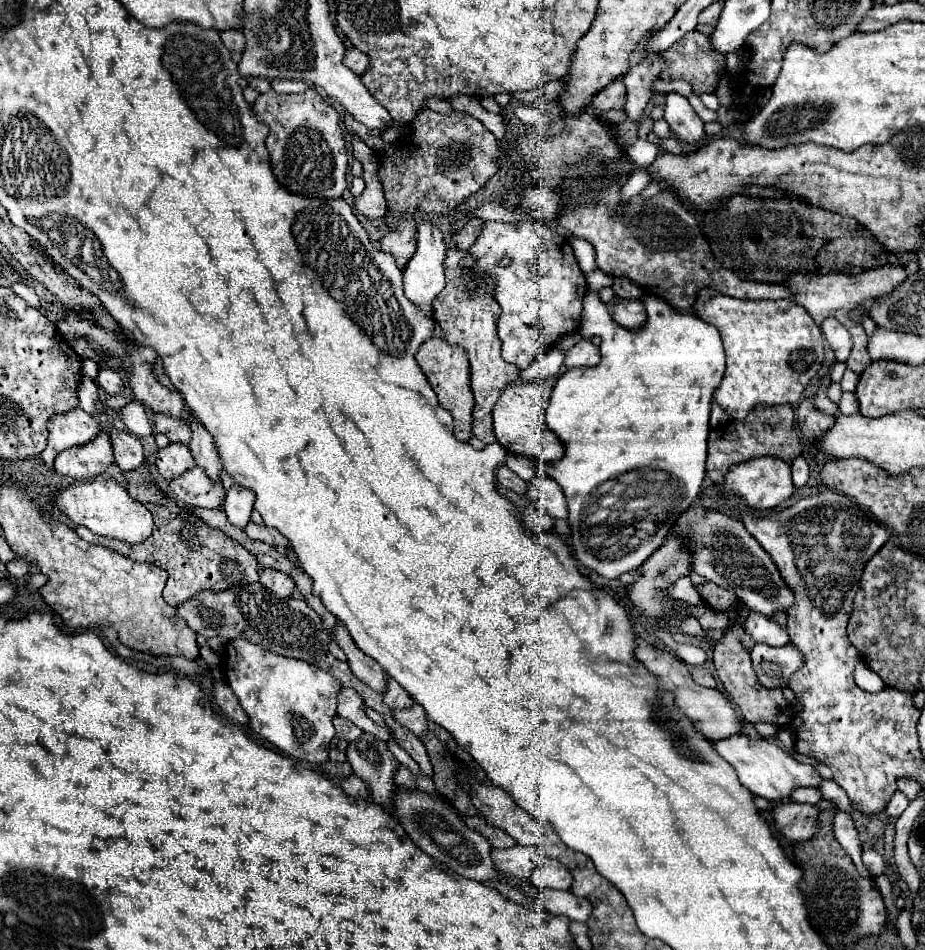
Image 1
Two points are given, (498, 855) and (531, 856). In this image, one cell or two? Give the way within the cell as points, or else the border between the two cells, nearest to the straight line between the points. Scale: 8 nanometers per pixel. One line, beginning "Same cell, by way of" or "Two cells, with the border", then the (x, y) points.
Same cell, by way of (532, 854)

